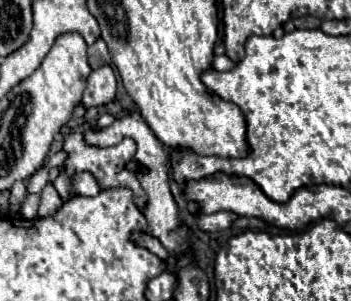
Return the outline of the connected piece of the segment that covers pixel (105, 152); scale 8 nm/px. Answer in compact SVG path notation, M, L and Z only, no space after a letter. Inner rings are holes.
M71 132L65 136L65 142L63 142L63 152L67 154L63 166L61 166L61 172L57 176L57 180L53 182L61 200L67 202L69 198L73 198L73 188L71 188L71 182L73 182L73 176L77 172L91 172L95 176L95 180L99 182L101 190L111 190L111 188L119 188L119 186L125 186L129 190L133 190L133 200L137 206L145 206L147 202L147 194L143 192L143 188L139 186L139 180L135 178L135 174L131 174L127 170L127 162L131 162L133 154L135 154L135 142L131 138L123 140L121 144L117 146L111 146L111 148L95 148L91 144L85 142L85 136L83 132Z

